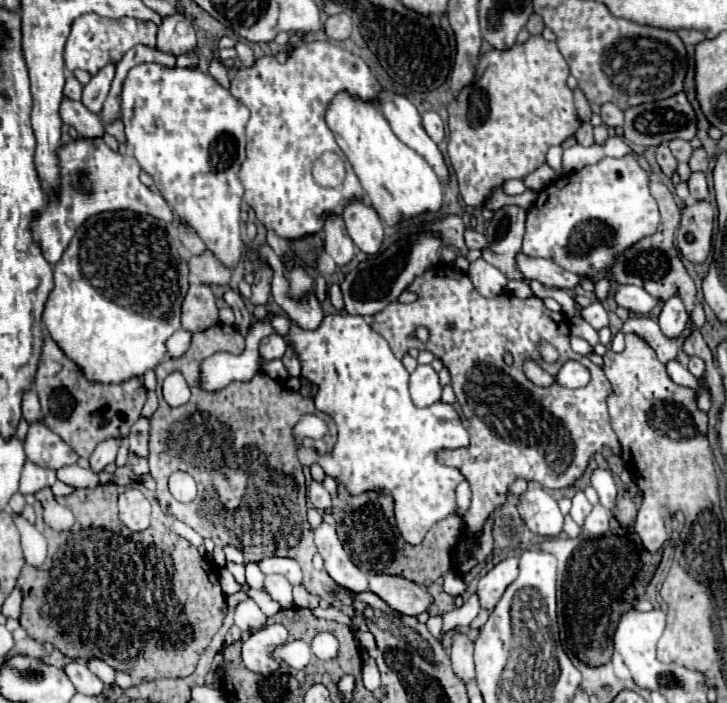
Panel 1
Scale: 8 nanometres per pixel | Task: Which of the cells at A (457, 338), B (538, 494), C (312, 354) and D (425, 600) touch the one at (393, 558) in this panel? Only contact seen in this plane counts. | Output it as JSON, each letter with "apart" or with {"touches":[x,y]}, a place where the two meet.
{"A":{"touches":[463,524]},"B":"apart","C":{"touches":[393,512]},"D":{"touches":[402,576]}}

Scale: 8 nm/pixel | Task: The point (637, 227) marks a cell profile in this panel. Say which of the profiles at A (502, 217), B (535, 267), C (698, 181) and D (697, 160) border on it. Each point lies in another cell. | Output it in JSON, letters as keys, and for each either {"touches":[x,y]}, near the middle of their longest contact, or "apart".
{"A":{"touches":[524,231]},"B":{"touches":[551,261]},"C":"apart","D":"apart"}

